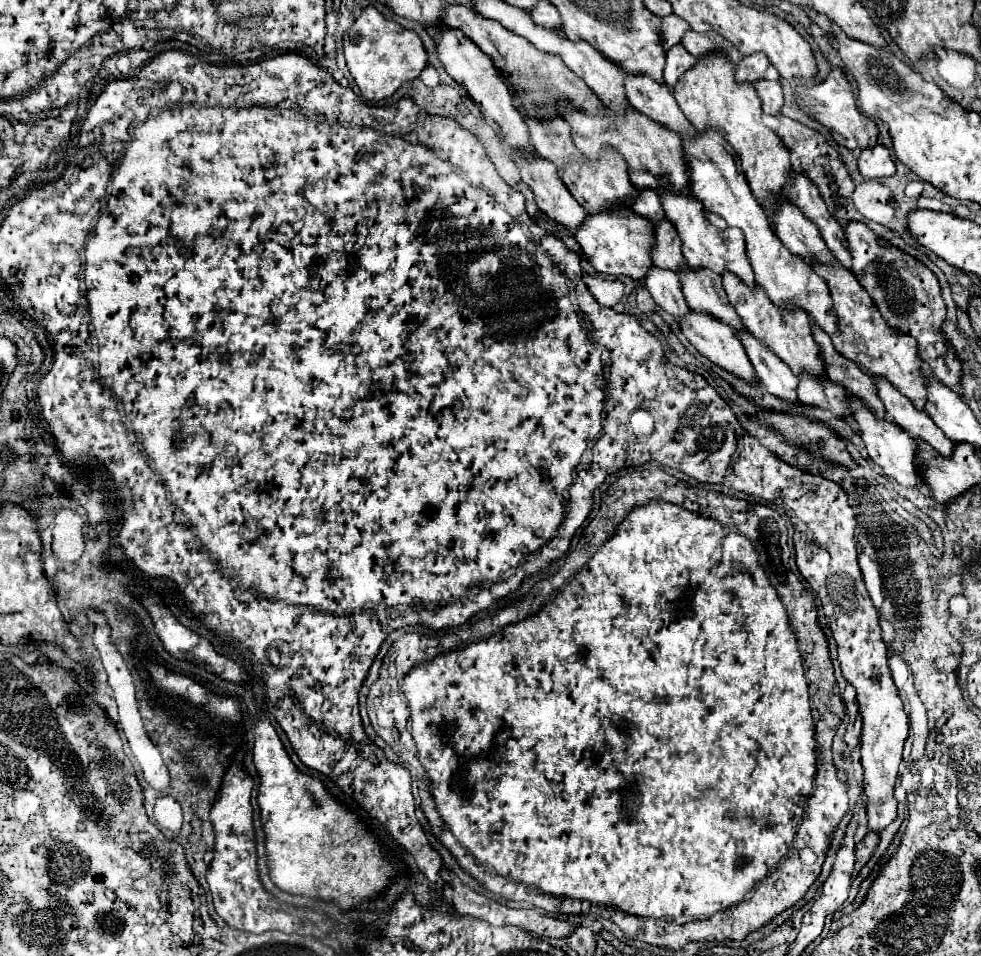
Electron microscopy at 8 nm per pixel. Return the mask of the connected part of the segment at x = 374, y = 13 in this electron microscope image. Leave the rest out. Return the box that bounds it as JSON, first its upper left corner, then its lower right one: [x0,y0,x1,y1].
[343,6,427,102]

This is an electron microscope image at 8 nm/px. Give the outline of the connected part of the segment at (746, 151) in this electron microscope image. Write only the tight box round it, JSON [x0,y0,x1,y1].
[673,52,791,204]

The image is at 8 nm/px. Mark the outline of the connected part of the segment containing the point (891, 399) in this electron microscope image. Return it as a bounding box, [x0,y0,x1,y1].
[871,376,953,456]

